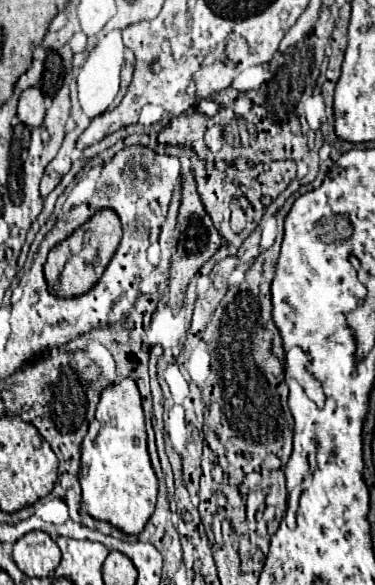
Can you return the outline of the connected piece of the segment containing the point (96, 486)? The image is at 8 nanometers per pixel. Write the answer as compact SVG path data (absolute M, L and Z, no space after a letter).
M124 378L102 390L95 418L82 442L82 504L84 510L120 528L126 534L140 534L154 512L158 478L146 448L144 412L140 392L132 378Z

